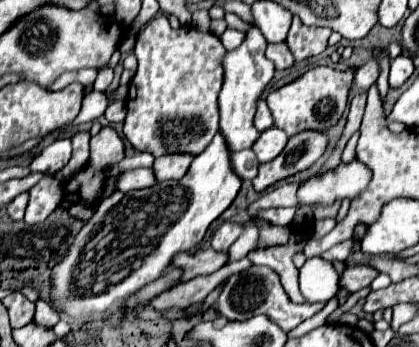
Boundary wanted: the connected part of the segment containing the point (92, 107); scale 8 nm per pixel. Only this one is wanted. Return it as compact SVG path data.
M93 89L84 96L78 116L67 126L75 127L81 123L97 120L105 113L107 106L108 99L104 93Z

